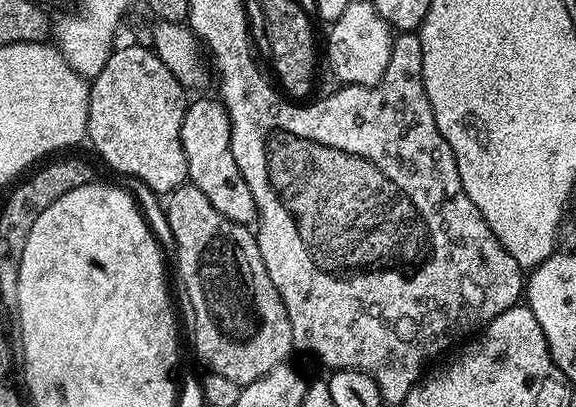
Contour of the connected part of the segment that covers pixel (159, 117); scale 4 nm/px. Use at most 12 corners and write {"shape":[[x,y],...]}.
{"shape":[[118,46],[89,83],[88,142],[161,197],[188,180],[186,88]]}

